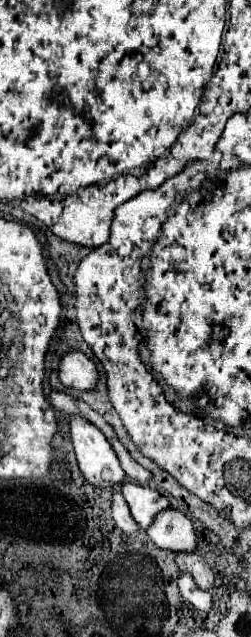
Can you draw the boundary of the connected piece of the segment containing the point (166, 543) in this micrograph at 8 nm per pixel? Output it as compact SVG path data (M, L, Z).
M174 508L160 512L160 516L156 516L156 524L152 524L146 532L158 548L170 552L192 554L198 546L194 524L190 522L190 518Z

